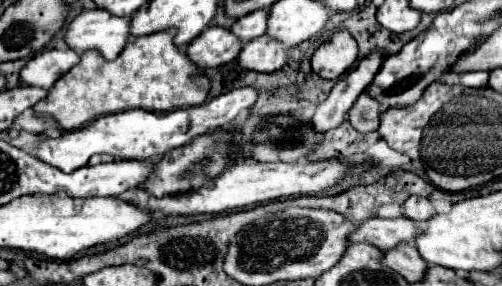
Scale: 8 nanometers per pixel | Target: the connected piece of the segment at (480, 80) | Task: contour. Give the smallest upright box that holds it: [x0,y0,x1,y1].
[458,71,486,87]

